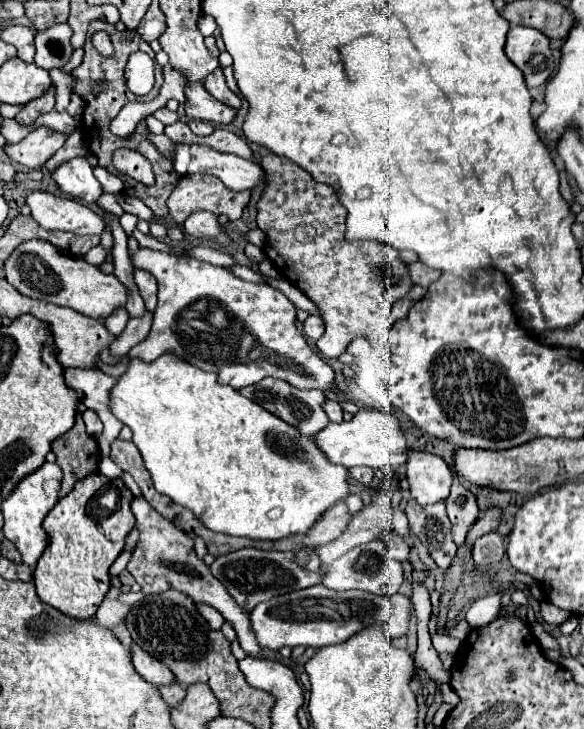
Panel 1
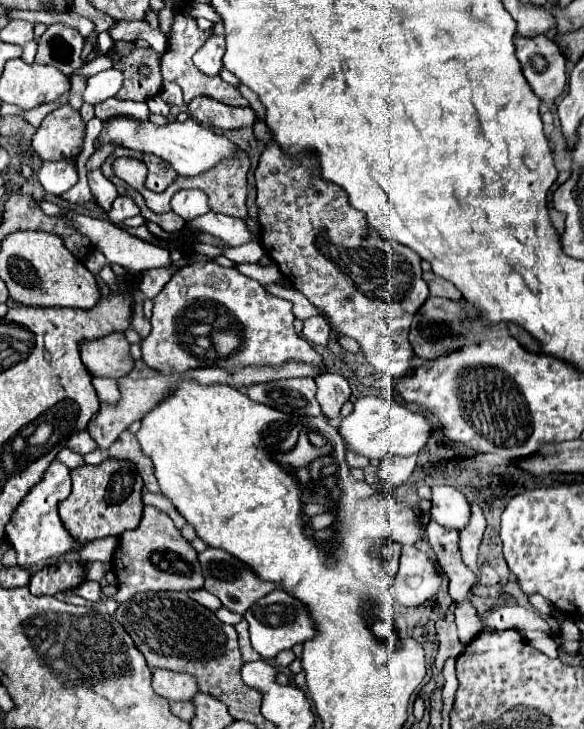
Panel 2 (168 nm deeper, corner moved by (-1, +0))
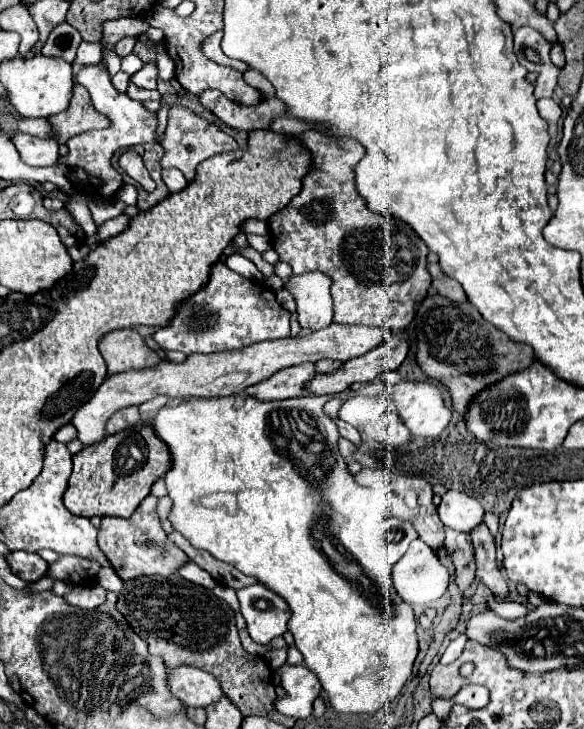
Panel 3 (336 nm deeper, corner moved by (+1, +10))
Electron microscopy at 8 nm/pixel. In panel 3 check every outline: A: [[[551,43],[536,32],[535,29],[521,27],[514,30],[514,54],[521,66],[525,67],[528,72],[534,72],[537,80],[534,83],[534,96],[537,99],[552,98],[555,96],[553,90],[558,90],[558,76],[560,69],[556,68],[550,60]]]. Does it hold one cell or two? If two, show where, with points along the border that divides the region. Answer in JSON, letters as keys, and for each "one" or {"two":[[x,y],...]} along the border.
{"A":"one"}

